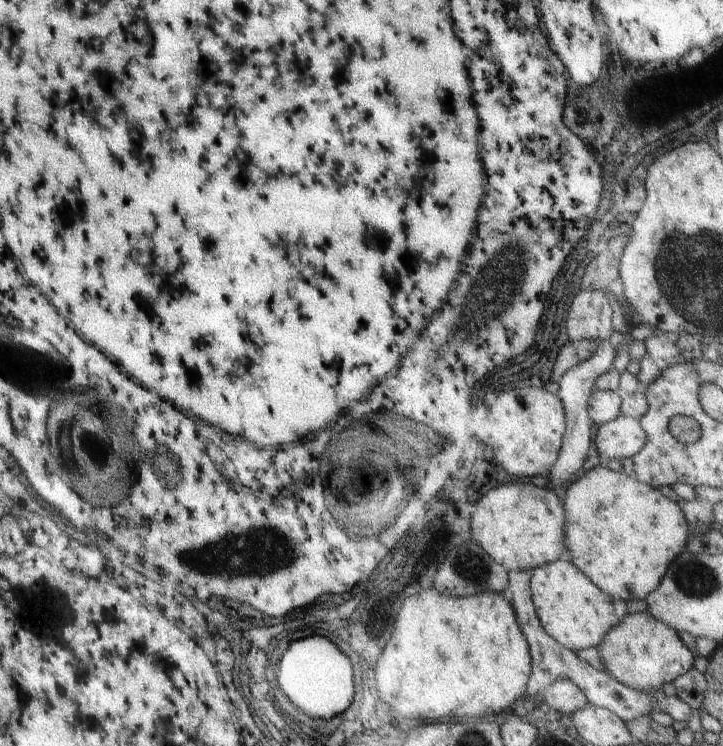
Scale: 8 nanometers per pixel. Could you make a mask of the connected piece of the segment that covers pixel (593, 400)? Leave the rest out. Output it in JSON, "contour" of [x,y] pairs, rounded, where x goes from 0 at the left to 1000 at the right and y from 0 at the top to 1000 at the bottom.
{"contour":[[[820,520],[813,531],[812,555],[823,568],[834,568],[858,555],[858,542],[862,528],[846,523],[826,523]]]}

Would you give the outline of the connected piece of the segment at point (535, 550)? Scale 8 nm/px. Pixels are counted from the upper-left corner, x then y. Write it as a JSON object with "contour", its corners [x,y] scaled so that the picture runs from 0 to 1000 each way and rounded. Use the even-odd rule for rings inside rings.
{"contour":[[[721,645],[693,649],[668,662],[649,694],[651,721],[700,765],[737,764],[779,740],[779,684],[768,660]]]}

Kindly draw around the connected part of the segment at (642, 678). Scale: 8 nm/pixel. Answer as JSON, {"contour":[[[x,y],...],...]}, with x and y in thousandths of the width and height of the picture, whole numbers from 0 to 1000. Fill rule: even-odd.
{"contour":[[[893,818],[867,822],[834,851],[823,869],[834,899],[853,914],[887,928],[914,924],[920,914],[929,914],[935,906],[950,901],[961,882],[942,862],[935,846],[906,831]]]}

